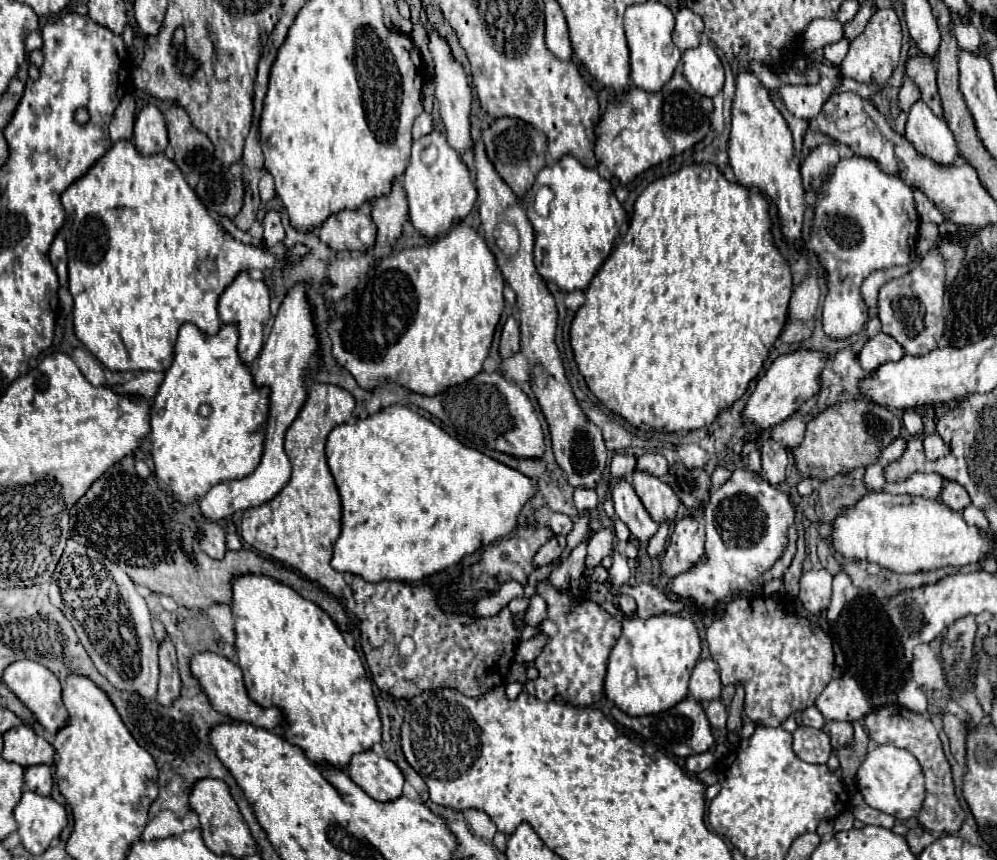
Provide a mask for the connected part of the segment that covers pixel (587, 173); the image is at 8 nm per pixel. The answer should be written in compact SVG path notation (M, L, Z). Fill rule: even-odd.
M566 154L554 166L546 166L538 172L526 202L526 214L534 228L534 264L538 274L564 292L586 290L592 276L608 258L620 226L626 220L624 208L616 200L610 182L600 178L596 168L586 168L572 158L572 154ZM540 186L548 186L554 192L548 218L538 216L530 204Z

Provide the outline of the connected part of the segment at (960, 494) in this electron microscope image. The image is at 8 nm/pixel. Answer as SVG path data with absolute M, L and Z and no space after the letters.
M948 480L948 482L946 482L940 498L942 498L942 502L944 502L948 508L958 510L958 512L962 512L966 506L970 506L970 496L968 496L968 492L964 490L964 486L960 486L960 484L954 482L954 480Z

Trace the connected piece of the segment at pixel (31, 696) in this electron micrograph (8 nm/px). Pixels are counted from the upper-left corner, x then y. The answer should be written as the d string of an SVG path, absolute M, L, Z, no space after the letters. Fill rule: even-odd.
M16 660L12 662L12 666L8 666L8 670L4 670L2 674L2 682L18 696L18 700L32 710L32 714L36 716L36 720L44 726L44 730L48 730L50 734L56 734L68 718L68 712L62 704L62 696L60 696L60 680L46 668L40 666L38 662L32 660Z

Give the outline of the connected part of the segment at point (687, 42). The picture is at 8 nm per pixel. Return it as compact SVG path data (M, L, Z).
M682 8L676 14L676 28L672 32L672 40L682 52L686 52L700 44L702 30L704 30L702 18L694 14L690 8Z

